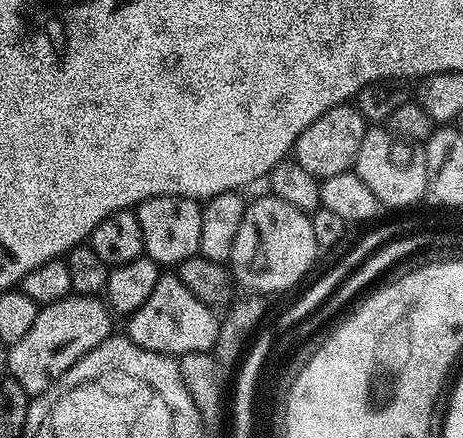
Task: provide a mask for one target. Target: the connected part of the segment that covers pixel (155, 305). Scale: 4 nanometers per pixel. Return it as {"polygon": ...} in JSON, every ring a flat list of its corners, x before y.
{"polygon":[[163,273,159,281,155,281,151,297,147,297,147,301,128,316,127,337,135,341,135,345,160,355,180,357,187,353,212,352,219,322,218,316,213,315,216,315,214,308,199,301,199,297,195,297,195,293,191,293,176,274]]}

